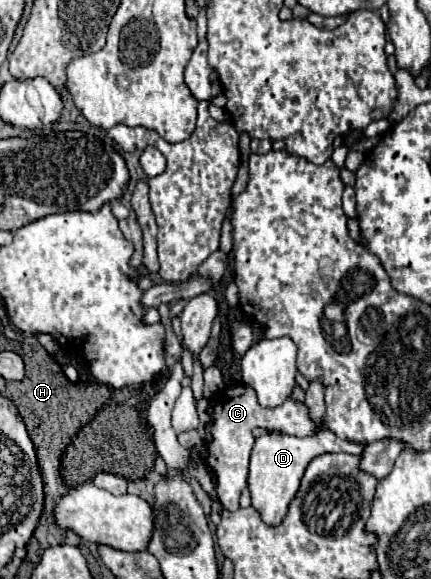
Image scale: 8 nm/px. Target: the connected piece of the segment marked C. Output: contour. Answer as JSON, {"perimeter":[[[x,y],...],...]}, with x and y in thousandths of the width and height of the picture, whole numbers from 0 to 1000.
{"perimeter":[[[548,667],[520,674],[501,694],[492,687],[492,763],[483,767],[483,805],[492,819],[501,819],[506,836],[506,860],[520,881],[543,884],[557,877],[557,850],[575,832],[575,791],[585,777],[585,743],[589,739],[617,739],[617,743],[650,743],[659,750],[677,753],[729,753],[733,743],[756,739],[756,722],[729,725],[719,722],[719,712],[710,708],[705,694],[682,691],[677,684],[640,705],[608,705],[599,698],[599,684],[580,667]]]}

